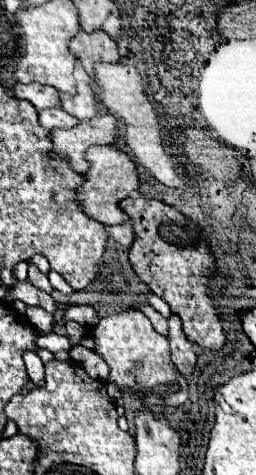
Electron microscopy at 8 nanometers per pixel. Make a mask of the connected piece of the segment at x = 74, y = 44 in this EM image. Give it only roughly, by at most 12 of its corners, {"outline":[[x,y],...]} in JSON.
{"outline":[[103,30],[77,32],[69,52],[91,78],[95,62],[119,62]]}

